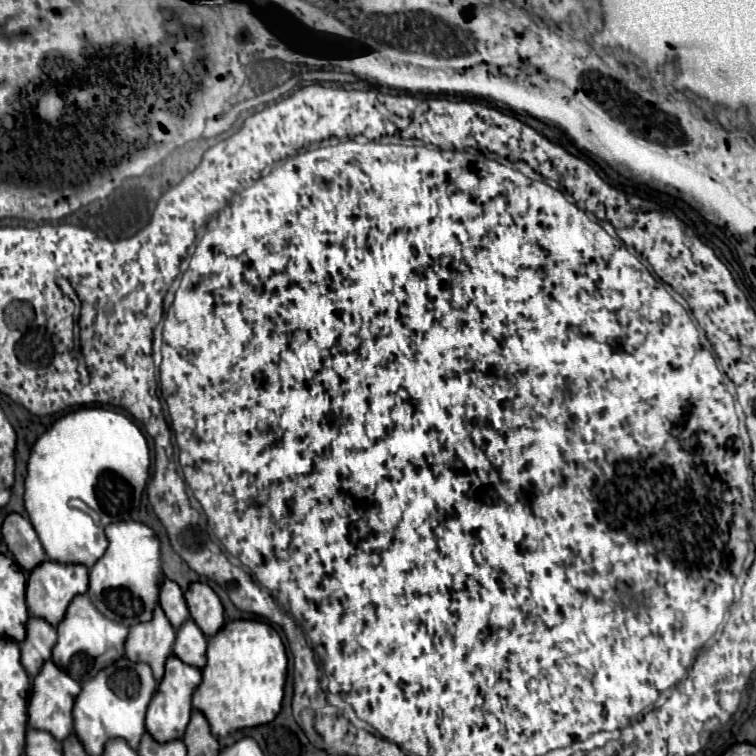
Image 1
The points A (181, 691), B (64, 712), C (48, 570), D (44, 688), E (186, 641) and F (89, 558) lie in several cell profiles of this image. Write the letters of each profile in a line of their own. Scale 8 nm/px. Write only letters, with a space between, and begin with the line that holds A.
A
B D
C
E
F

